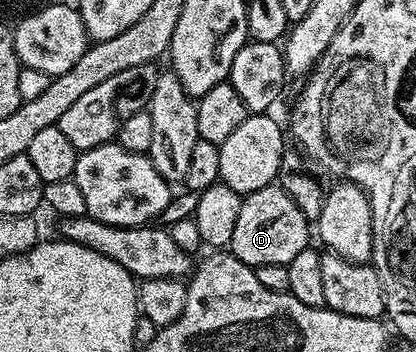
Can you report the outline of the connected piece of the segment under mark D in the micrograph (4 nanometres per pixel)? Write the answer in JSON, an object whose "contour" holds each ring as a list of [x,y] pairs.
{"contour":[[[272,184],[260,191],[252,191],[243,196],[240,215],[236,218],[236,228],[232,231],[232,239],[228,249],[236,259],[240,259],[244,264],[251,267],[267,265],[268,263],[286,265],[292,259],[296,259],[296,255],[300,255],[300,251],[307,249],[311,244],[310,237],[312,241],[311,222],[307,221],[300,209],[296,207],[296,203],[281,187]]]}

